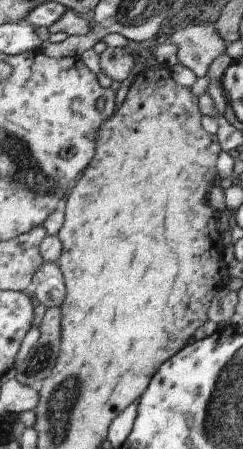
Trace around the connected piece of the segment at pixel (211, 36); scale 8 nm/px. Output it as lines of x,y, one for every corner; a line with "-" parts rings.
213,23
194,25
175,30
167,38
166,44
177,47
175,56
177,64
189,69
197,78
202,78
209,64
225,54
226,44
219,40

